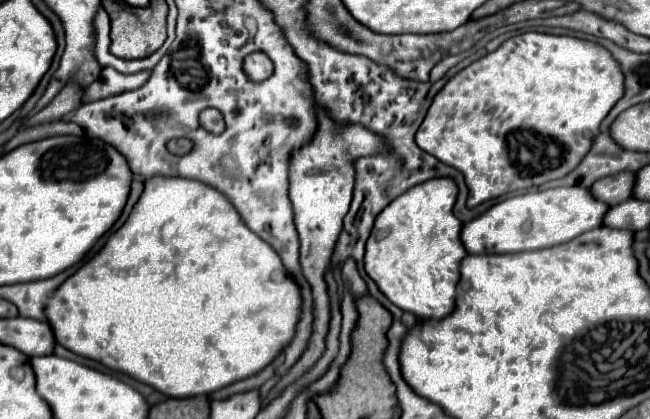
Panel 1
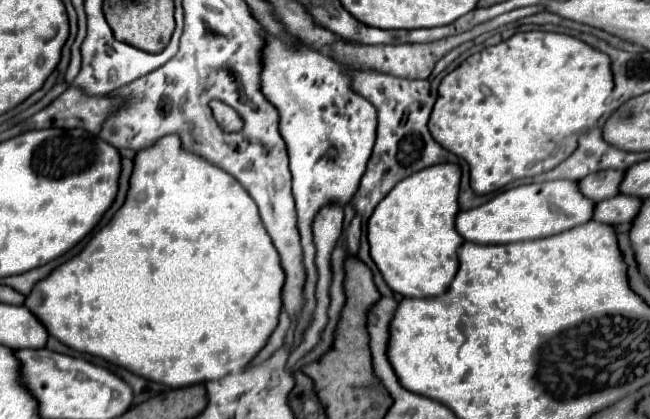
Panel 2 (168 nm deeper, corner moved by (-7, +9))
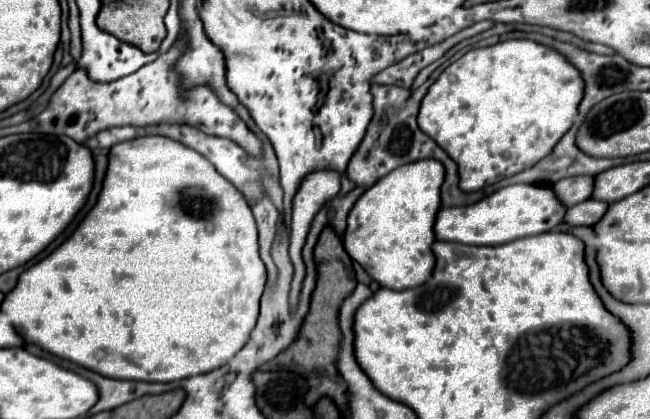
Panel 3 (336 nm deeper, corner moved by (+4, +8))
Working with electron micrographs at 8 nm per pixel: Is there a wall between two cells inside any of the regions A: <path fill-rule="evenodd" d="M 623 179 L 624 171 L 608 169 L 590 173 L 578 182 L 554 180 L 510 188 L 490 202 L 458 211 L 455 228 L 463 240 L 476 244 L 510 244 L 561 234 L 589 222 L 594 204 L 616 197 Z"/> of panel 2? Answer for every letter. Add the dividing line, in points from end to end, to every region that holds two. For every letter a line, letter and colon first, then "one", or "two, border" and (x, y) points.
A: two, border (578, 182), (579, 189), (594, 203)

